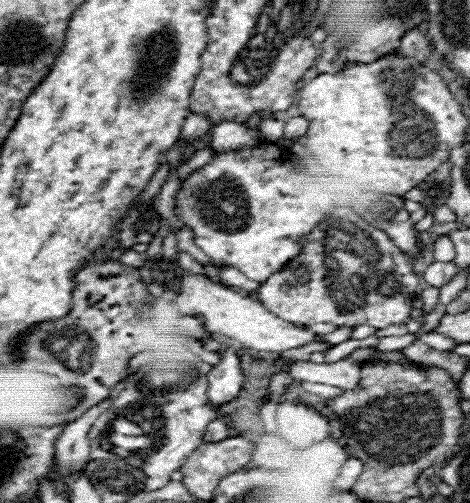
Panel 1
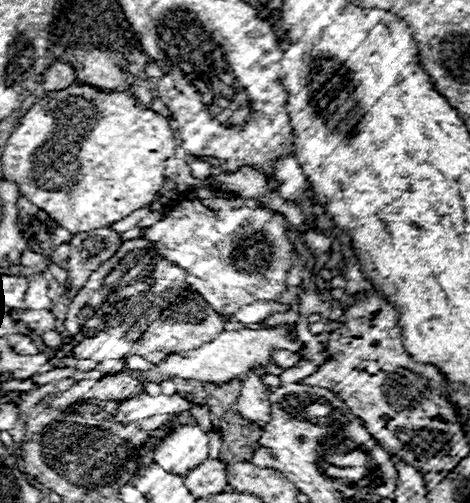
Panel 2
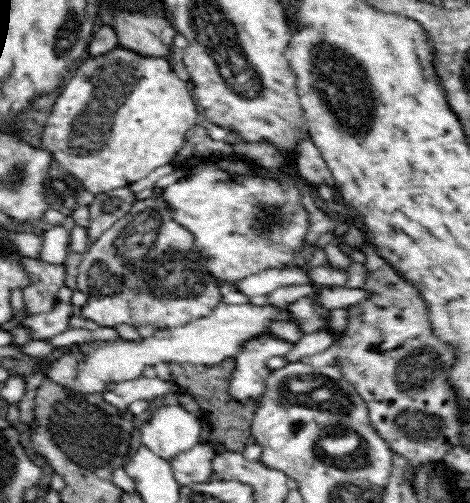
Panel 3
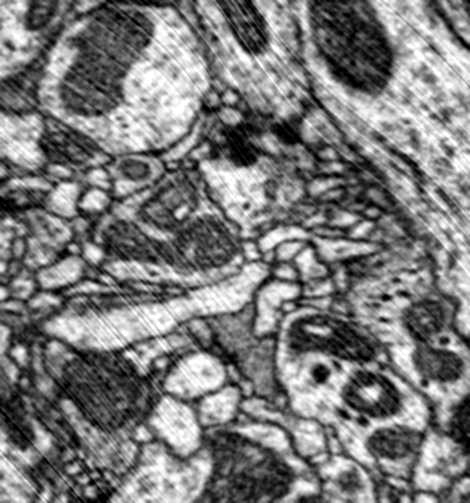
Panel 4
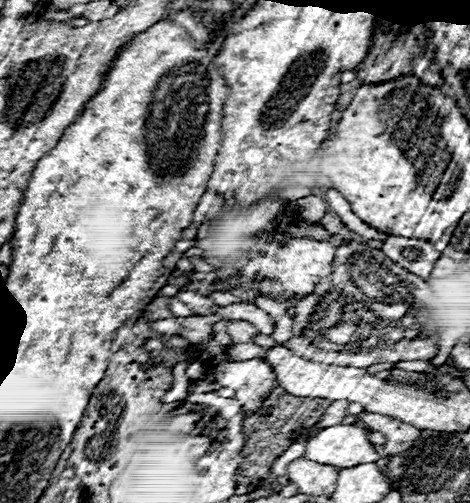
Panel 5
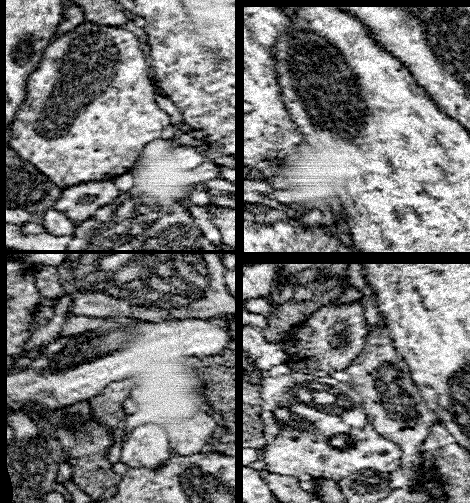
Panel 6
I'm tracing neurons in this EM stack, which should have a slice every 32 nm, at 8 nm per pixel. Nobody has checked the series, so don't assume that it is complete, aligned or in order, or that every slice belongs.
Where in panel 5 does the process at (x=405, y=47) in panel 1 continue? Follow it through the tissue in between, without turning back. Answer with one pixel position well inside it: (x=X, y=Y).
(x=425, y=70)

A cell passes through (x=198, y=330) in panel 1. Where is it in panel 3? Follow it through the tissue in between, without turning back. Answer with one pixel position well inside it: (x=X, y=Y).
(x=287, y=331)

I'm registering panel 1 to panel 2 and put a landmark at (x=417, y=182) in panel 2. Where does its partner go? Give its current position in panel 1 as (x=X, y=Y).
(x=68, y=162)

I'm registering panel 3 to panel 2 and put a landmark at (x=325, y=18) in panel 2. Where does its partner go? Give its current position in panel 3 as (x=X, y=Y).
(x=335, y=12)

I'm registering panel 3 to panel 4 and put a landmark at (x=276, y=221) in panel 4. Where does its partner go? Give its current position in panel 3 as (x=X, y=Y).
(x=270, y=259)

